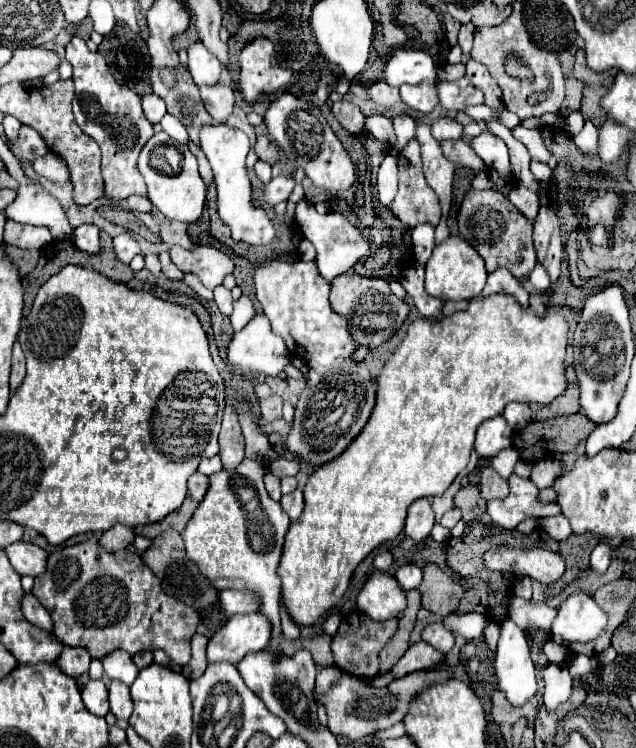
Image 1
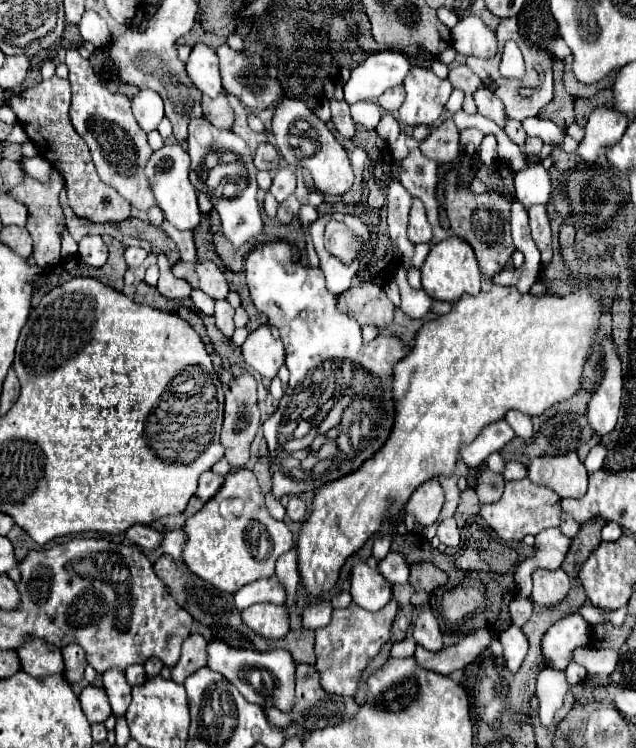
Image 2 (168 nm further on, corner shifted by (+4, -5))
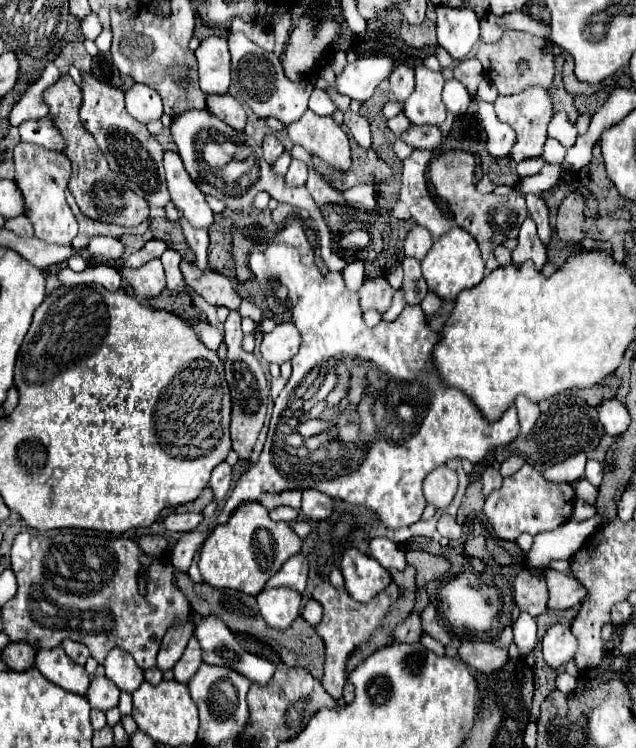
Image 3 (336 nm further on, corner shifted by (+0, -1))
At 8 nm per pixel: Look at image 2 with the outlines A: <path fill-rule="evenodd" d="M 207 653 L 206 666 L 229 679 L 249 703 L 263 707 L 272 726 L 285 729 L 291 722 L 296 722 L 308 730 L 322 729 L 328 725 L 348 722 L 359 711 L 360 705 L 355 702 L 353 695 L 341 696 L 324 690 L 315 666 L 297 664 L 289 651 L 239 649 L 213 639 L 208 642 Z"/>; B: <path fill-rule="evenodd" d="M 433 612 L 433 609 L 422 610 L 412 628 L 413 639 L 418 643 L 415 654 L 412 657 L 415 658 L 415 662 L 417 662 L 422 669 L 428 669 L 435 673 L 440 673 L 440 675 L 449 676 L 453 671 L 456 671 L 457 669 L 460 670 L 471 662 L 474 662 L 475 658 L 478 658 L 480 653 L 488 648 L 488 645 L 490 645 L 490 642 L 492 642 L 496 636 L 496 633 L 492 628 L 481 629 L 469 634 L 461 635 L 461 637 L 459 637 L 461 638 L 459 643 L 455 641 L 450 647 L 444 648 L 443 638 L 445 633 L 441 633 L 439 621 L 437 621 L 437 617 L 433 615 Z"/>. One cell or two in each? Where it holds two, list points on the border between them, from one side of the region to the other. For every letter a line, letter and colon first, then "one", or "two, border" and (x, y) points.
A: two, border (298, 664), (295, 667), (294, 706), (289, 711), (282, 711), (275, 706), (265, 710)
B: two, border (418, 644), (432, 651), (444, 648)

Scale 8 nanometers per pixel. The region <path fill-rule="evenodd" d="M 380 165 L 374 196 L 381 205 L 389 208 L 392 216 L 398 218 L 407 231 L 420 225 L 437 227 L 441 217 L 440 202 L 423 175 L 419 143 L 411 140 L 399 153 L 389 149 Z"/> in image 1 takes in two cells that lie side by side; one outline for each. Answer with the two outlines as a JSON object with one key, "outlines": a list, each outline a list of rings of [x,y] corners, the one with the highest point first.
{"outlines":[[[[411,140],[405,149],[398,153],[398,192],[393,205],[390,207],[390,212],[394,218],[400,220],[407,231],[420,225],[437,227],[439,224],[441,217],[440,202],[425,180],[419,143],[414,140]]],[[[389,149],[378,168],[375,198],[390,209],[398,192],[398,153]]]]}

